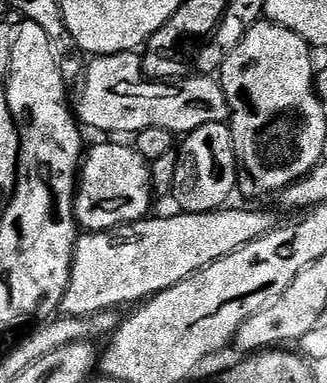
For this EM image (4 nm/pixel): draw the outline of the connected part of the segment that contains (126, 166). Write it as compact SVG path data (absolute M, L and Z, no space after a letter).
M130 144L95 145L86 150L75 194L75 220L80 230L105 233L134 225L152 212L151 201L151 166Z

